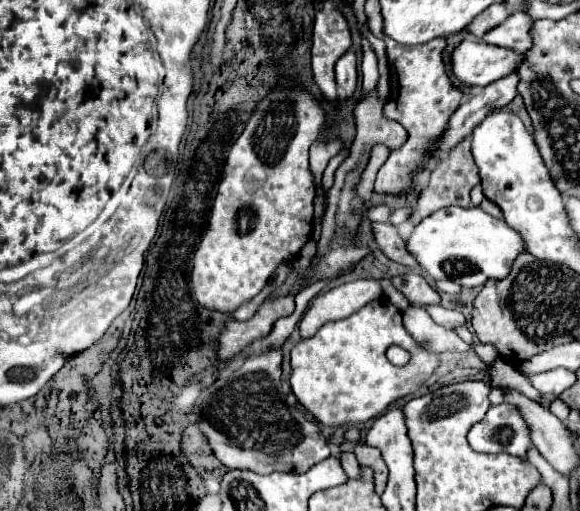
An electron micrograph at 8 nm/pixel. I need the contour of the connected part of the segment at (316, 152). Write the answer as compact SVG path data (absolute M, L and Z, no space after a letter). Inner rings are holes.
M318 140L310 146L310 170L312 170L312 176L314 176L314 186L316 188L320 188L322 172L328 166L328 160L332 156L336 156L340 152L340 148L342 148L342 144L338 140L332 140L332 142Z

